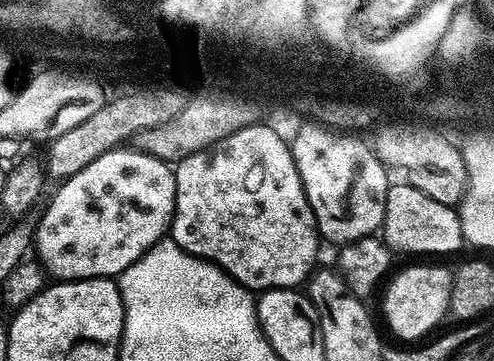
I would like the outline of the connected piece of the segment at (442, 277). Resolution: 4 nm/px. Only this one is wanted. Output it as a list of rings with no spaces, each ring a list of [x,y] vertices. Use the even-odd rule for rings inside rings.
[[[439,263],[416,264],[413,268],[404,268],[396,277],[387,281],[388,289],[384,292],[384,316],[388,319],[388,328],[400,342],[416,342],[427,337],[432,327],[443,316],[449,315],[448,303],[452,293],[451,271],[439,268]],[[425,335],[425,336],[424,336]],[[419,336],[424,336],[420,337]],[[417,339],[417,340],[416,340]]]

